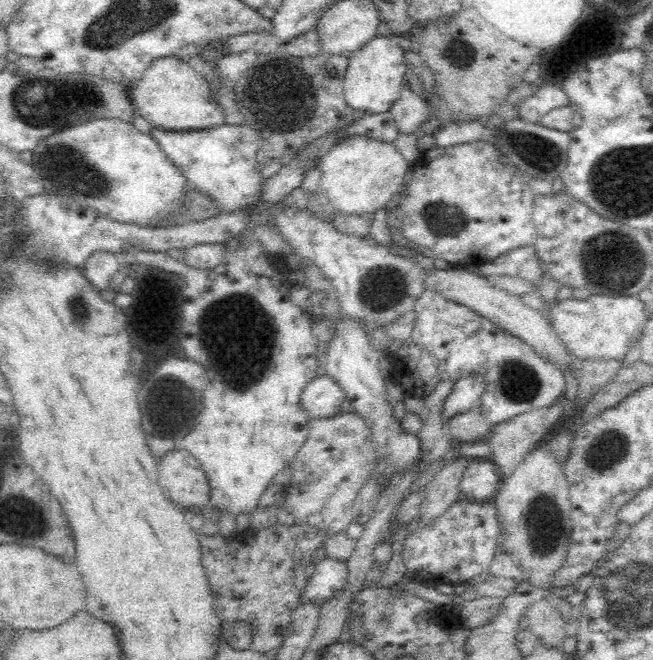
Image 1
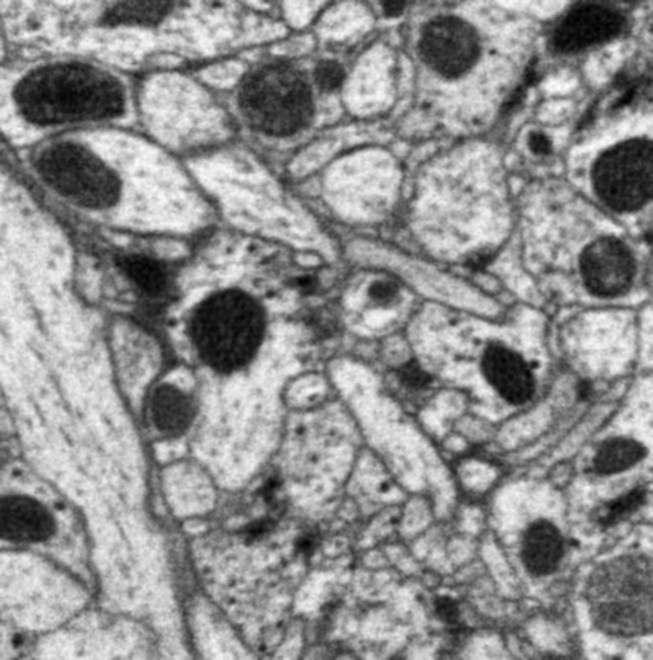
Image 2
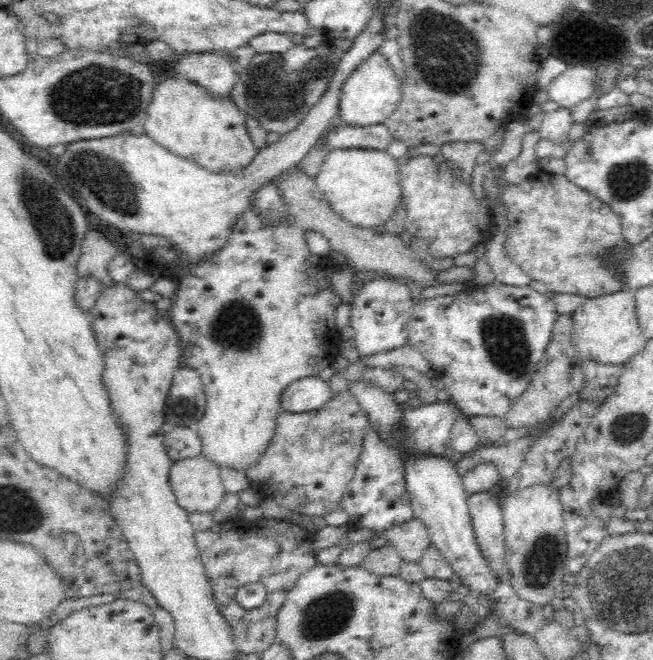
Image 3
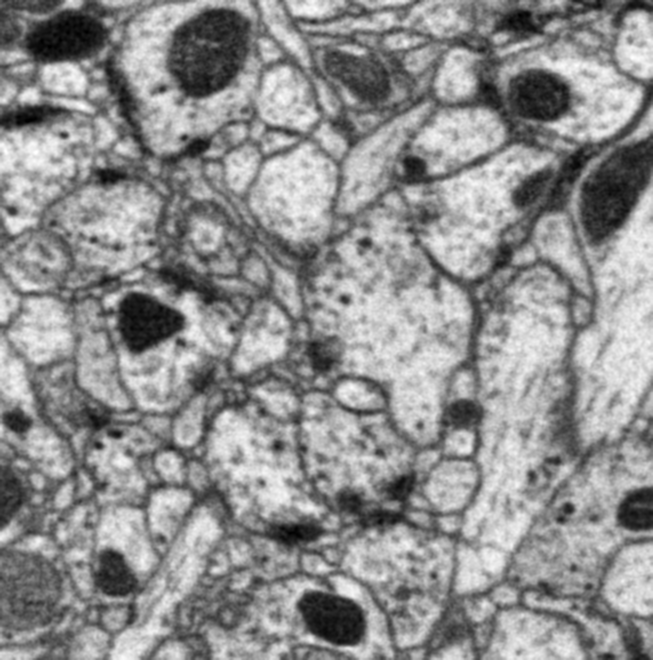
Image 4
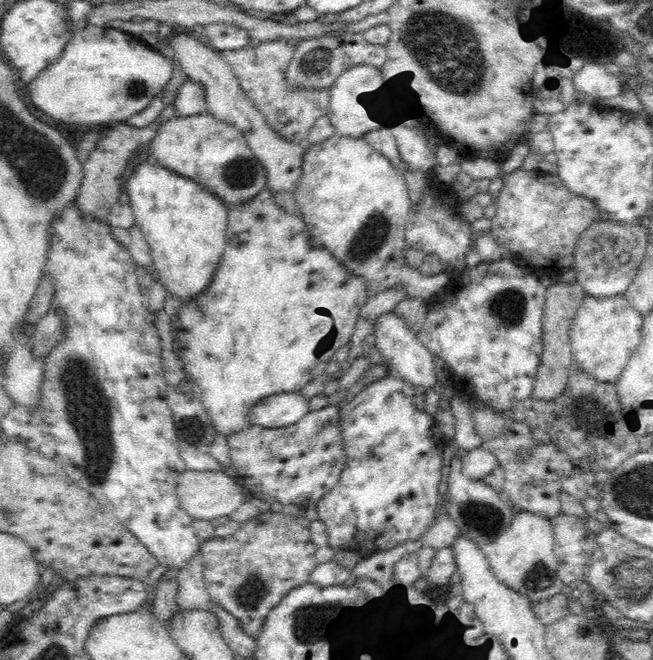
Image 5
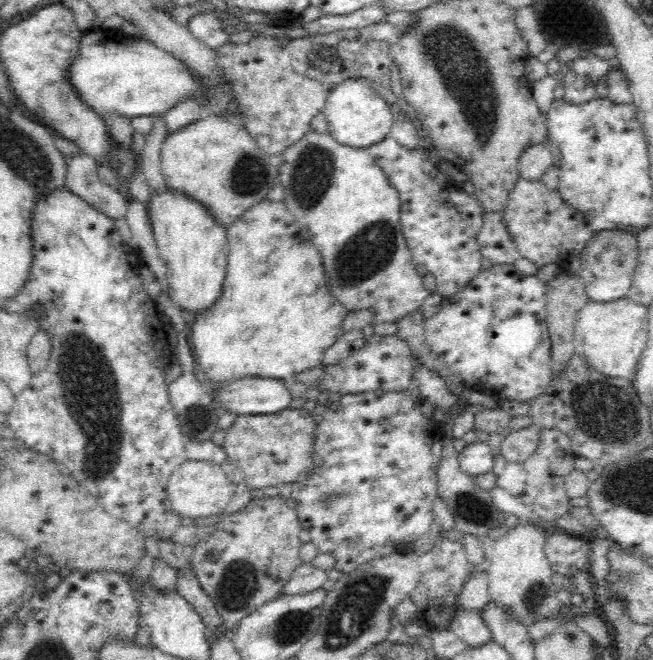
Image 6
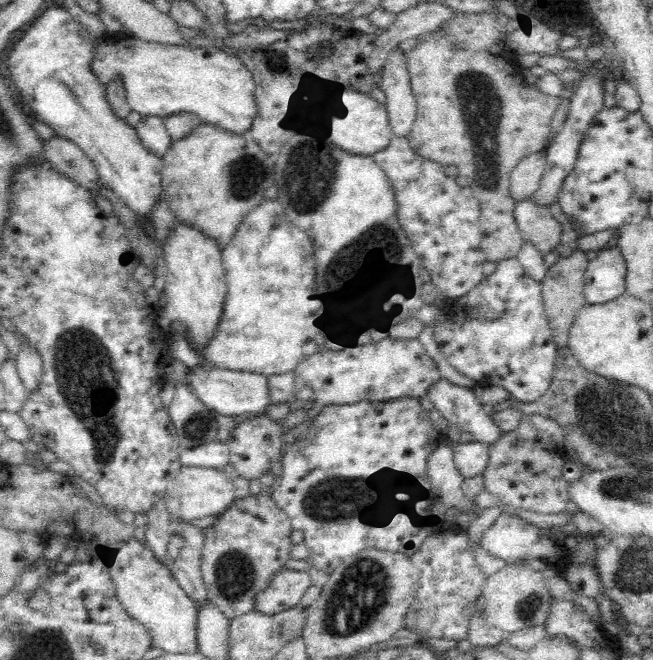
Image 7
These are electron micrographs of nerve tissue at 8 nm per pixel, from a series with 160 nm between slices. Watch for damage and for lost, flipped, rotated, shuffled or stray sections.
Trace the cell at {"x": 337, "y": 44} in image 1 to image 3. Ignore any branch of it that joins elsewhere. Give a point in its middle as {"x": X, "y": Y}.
{"x": 342, "y": 12}

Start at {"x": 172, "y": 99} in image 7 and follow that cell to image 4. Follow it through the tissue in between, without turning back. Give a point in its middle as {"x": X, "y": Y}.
{"x": 576, "y": 92}

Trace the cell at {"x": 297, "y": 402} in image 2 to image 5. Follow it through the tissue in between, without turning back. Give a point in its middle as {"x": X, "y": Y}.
{"x": 279, "y": 411}

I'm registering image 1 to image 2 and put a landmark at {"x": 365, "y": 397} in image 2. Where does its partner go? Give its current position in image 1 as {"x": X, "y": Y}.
{"x": 372, "y": 403}

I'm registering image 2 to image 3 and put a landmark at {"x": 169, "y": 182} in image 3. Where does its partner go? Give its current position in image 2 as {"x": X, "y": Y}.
{"x": 162, "y": 183}

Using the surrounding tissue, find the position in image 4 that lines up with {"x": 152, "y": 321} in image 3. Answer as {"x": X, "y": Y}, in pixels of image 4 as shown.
{"x": 500, "y": 321}

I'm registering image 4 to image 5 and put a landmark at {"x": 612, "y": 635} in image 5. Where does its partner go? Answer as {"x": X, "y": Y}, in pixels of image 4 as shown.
{"x": 44, "y": 648}

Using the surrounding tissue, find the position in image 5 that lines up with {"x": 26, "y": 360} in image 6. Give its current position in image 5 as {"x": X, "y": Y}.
{"x": 17, "y": 361}

